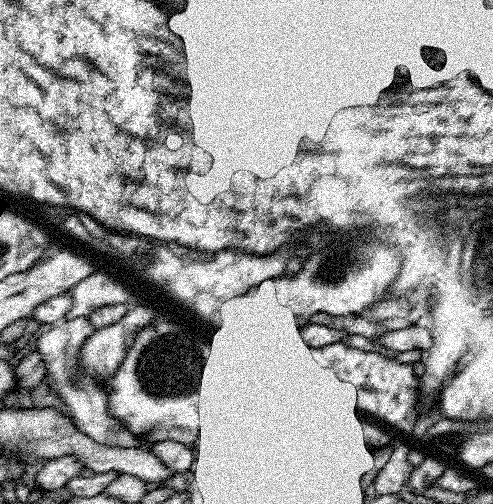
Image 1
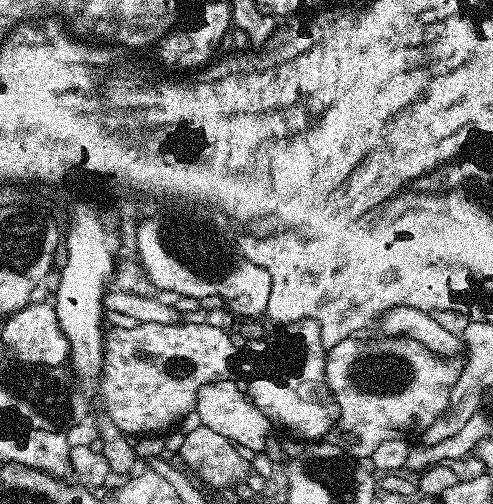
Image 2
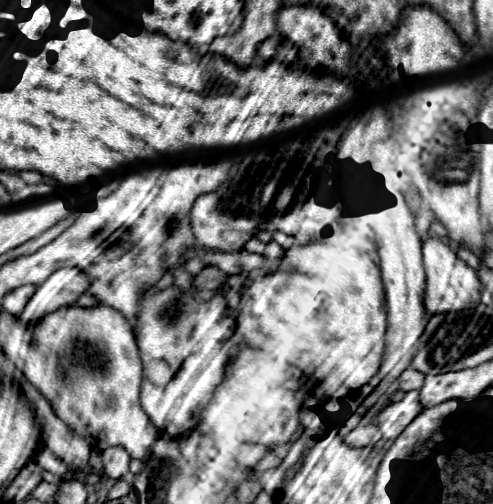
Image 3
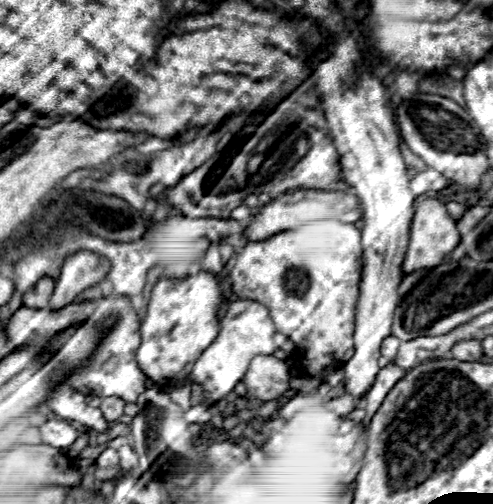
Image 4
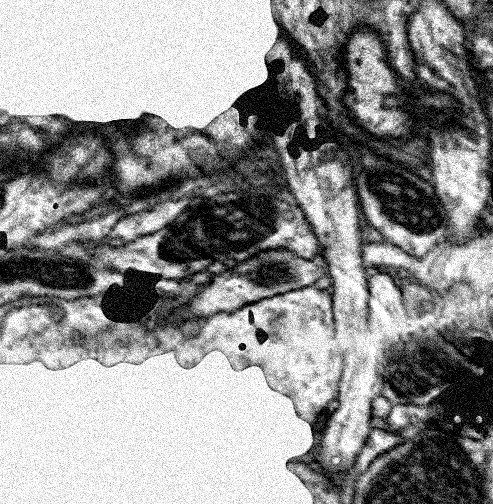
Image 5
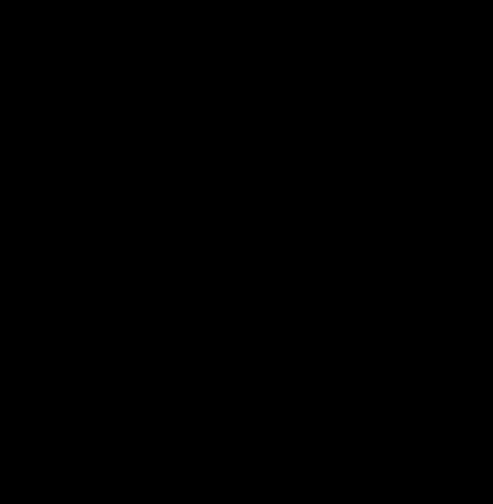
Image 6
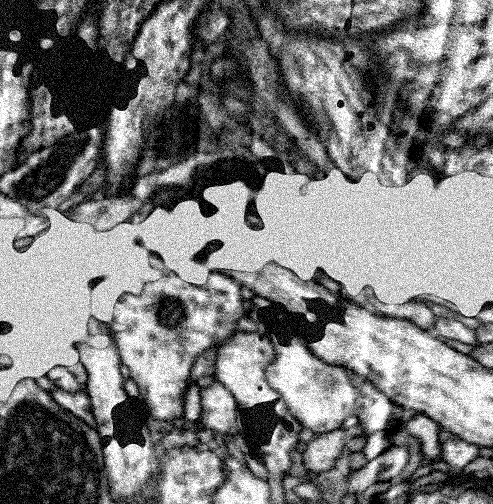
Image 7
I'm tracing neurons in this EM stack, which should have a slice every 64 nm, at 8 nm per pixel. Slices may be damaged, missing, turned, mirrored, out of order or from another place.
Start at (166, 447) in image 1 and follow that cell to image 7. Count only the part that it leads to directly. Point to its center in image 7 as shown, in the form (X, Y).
(377, 442)

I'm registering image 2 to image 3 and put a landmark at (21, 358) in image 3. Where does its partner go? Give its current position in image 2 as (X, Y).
(462, 366)

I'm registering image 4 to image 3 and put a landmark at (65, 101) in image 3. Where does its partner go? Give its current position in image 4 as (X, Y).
(52, 28)

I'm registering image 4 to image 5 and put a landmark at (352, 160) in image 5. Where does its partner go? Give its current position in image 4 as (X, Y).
(389, 87)

